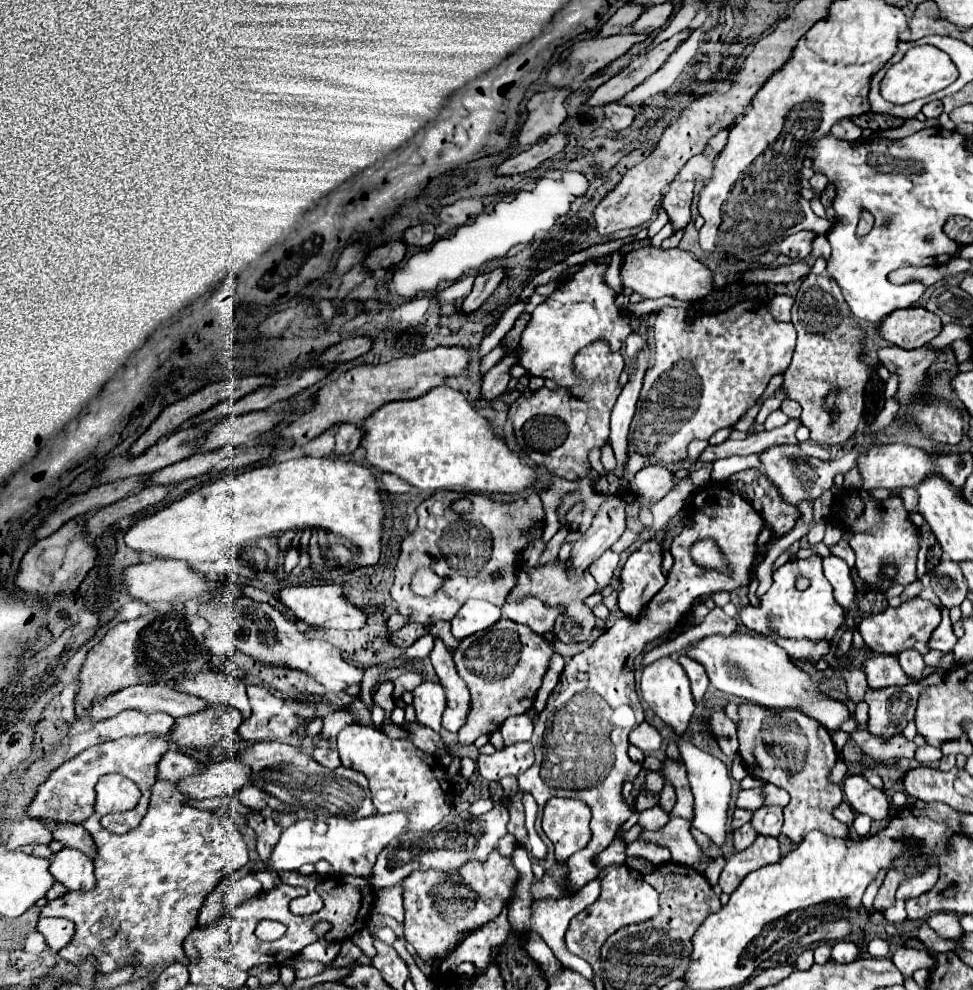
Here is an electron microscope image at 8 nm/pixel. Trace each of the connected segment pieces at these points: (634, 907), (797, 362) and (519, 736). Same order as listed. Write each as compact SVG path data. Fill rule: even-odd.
M620 865L602 877L600 897L592 905L588 905L584 911L580 911L576 917L572 917L570 927L566 931L566 947L570 953L582 957L590 965L596 965L600 957L600 947L612 933L616 933L616 929L630 923L648 921L658 911L660 911L658 891L644 881L642 873L636 873L636 869L632 867Z
M810 273L798 295L796 295L796 303L792 307L792 323L798 331L798 339L796 339L796 349L794 349L794 357L792 363L788 367L788 371L784 373L784 383L782 383L782 391L786 393L786 399L798 401L802 405L802 423L810 429L810 439L816 443L826 443L826 445L842 445L846 439L850 439L856 431L862 407L864 407L864 389L868 383L868 367L858 359L858 355L862 353L862 345L864 345L864 331L858 329L858 323L852 319L852 313L842 297L840 287L836 285L836 281L832 281L832 277L828 275L816 275ZM828 389L840 389L840 397L836 399L836 409L840 409L840 417L836 421L830 421L830 409L822 409L822 401L828 395Z
M527 714L510 716L508 721L504 721L504 725L500 727L506 747L514 745L514 743L520 743L520 741L530 741L533 730L533 721L530 721Z

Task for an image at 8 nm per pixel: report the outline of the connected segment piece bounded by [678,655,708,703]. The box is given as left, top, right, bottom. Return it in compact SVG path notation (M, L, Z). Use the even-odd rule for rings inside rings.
M680 655L678 661L680 661L680 665L684 667L684 671L686 671L690 683L692 683L694 701L700 703L702 697L704 697L704 693L706 693L706 689L708 689L708 675L706 675L704 667L702 667L700 663L696 663L694 659L690 659L688 655Z

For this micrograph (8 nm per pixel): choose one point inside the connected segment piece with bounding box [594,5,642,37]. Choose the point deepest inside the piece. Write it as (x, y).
(625, 15)

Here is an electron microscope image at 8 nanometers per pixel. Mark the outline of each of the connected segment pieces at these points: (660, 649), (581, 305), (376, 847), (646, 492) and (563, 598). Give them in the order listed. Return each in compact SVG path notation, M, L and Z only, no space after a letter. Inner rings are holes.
M716 607L716 609L712 609L712 611L708 613L708 617L706 617L700 625L696 625L696 627L684 631L684 633L678 635L676 639L670 639L670 641L664 641L664 643L654 645L648 653L644 653L640 665L642 665L642 667L648 667L650 663L654 663L656 659L660 659L660 657L664 657L664 655L680 653L680 651L686 649L690 643L700 641L700 639L706 637L706 635L730 635L730 633L736 633L736 629L738 629L736 619L730 619L730 617L722 611L722 607Z
M588 259L578 265L578 271L568 279L560 281L556 291L548 295L544 303L540 303L520 339L520 365L536 377L552 379L562 387L580 385L582 377L574 371L574 357L586 345L602 339L608 341L612 351L618 351L624 339L630 335L630 318L622 315L614 305L616 291L606 285L604 273L608 271L608 263L596 263Z
M404 811L372 815L358 821L350 821L334 815L332 817L316 815L312 819L300 819L294 825L290 825L286 831L282 831L280 841L274 847L268 865L270 869L280 873L280 871L296 871L304 863L318 863L320 859L326 859L332 863L336 873L368 877L380 851L406 831L408 831L408 813Z
M648 465L635 475L635 490L640 505L640 521L650 527L652 525L652 513L650 507L658 503L674 485L674 473L660 465Z
M554 559L546 565L536 565L536 567L520 565L520 569L516 571L516 585L508 591L508 599L536 597L544 603L560 603L564 607L560 617L570 621L570 637L568 637L570 641L568 643L578 643L578 641L586 641L590 637L590 631L594 629L594 613L590 607L584 605L584 599L592 595L594 591L596 591L596 581L588 569L580 577L572 577L568 569L568 561Z

